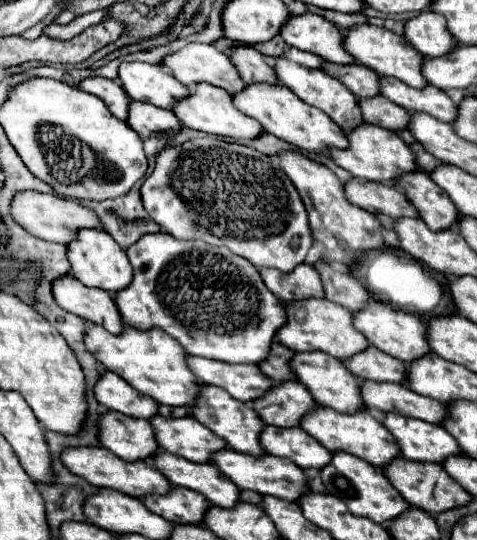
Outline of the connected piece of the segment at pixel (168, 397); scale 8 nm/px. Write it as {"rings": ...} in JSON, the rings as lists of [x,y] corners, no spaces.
{"rings":[[[85,320],[85,324],[87,324],[87,336],[83,336],[83,342],[87,344],[87,350],[99,360],[99,364],[103,368],[119,374],[137,392],[143,392],[145,396],[151,396],[159,404],[167,404],[167,406],[191,406],[193,404],[193,400],[197,396],[199,380],[187,368],[187,364],[185,364],[185,350],[181,348],[181,344],[177,344],[177,340],[173,340],[171,336],[167,336],[159,328],[139,330],[139,328],[133,328],[133,326],[123,326],[123,332],[119,336],[115,336],[111,332],[107,332],[103,326],[91,324],[89,320]]]}

